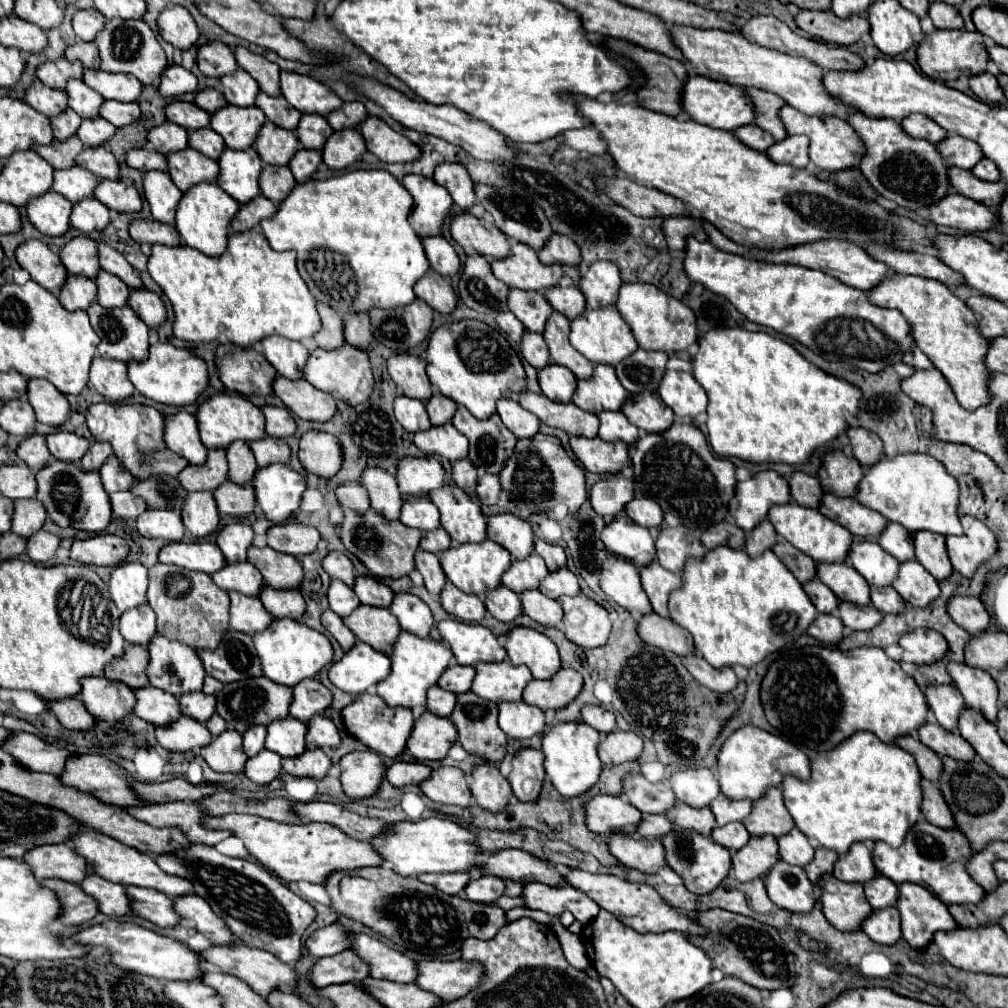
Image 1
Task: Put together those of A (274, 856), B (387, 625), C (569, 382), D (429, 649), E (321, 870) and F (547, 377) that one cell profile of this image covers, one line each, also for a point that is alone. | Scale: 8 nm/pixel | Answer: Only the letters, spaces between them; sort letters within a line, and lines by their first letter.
A E
B
C F
D

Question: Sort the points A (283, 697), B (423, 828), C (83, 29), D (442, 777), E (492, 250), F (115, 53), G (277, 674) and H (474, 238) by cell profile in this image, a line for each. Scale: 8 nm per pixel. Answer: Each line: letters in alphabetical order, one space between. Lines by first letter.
A
B
C
D
E H
F
G

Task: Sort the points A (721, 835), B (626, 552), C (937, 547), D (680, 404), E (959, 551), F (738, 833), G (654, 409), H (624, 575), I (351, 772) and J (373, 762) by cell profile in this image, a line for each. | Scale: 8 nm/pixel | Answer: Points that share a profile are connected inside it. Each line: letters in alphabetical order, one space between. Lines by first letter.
A F
B
C
D
E
G
H
I J

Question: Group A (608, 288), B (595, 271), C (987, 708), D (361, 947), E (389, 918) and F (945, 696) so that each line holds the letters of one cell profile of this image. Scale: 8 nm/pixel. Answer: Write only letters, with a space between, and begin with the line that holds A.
A B
C
D
E
F

